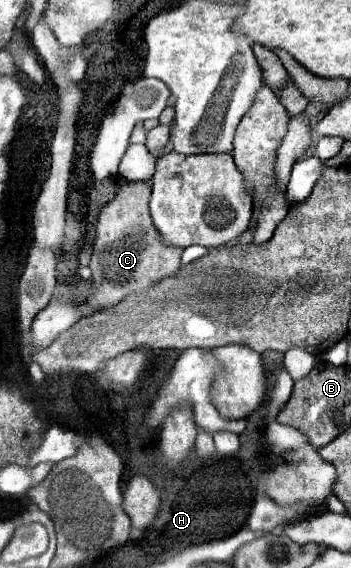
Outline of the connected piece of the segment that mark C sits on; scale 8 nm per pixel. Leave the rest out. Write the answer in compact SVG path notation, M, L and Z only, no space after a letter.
M128 182L120 186L114 200L110 200L100 210L96 240L90 258L94 282L94 294L88 298L90 312L114 306L124 296L146 290L164 276L178 272L182 248L164 244L164 240L160 240L160 232L156 232L156 226L152 224L148 198L150 198L148 182Z

